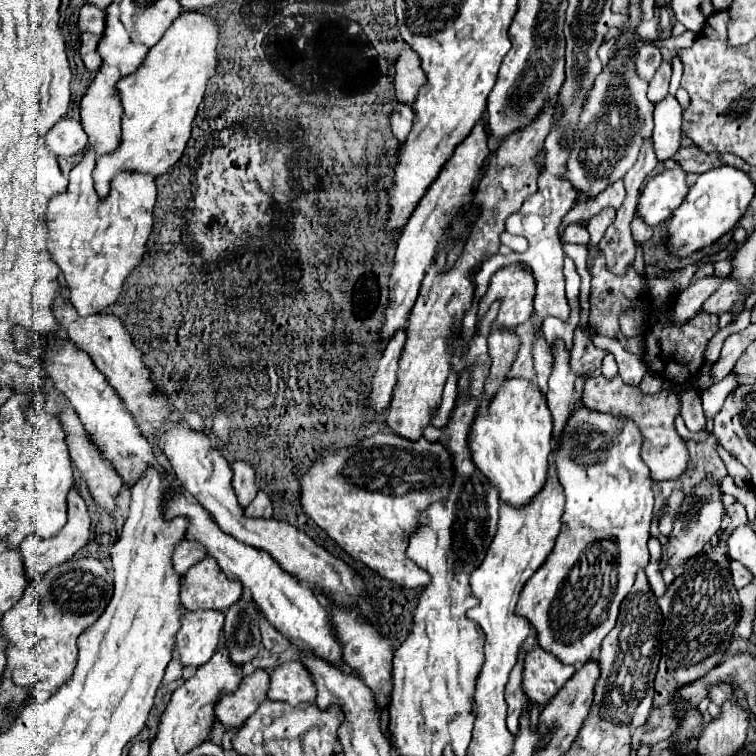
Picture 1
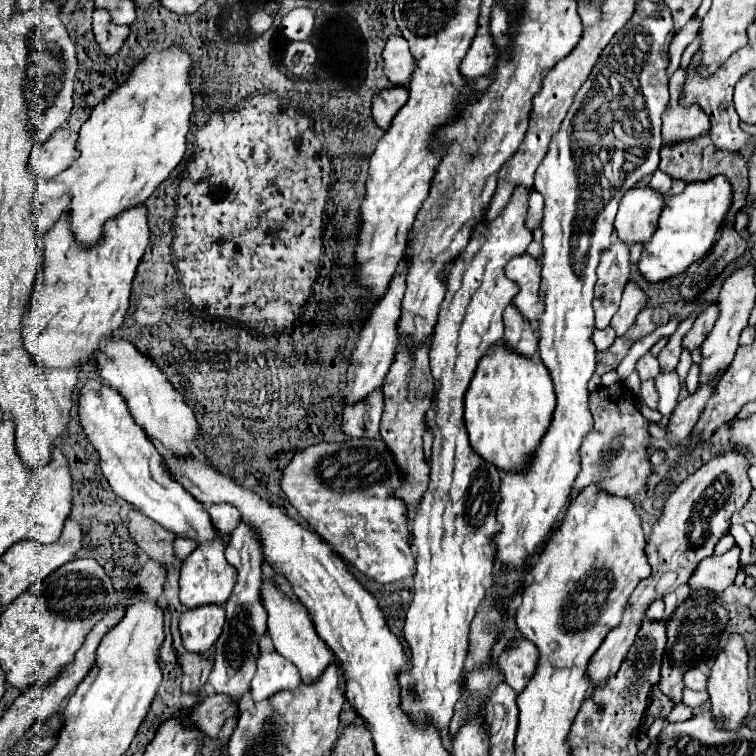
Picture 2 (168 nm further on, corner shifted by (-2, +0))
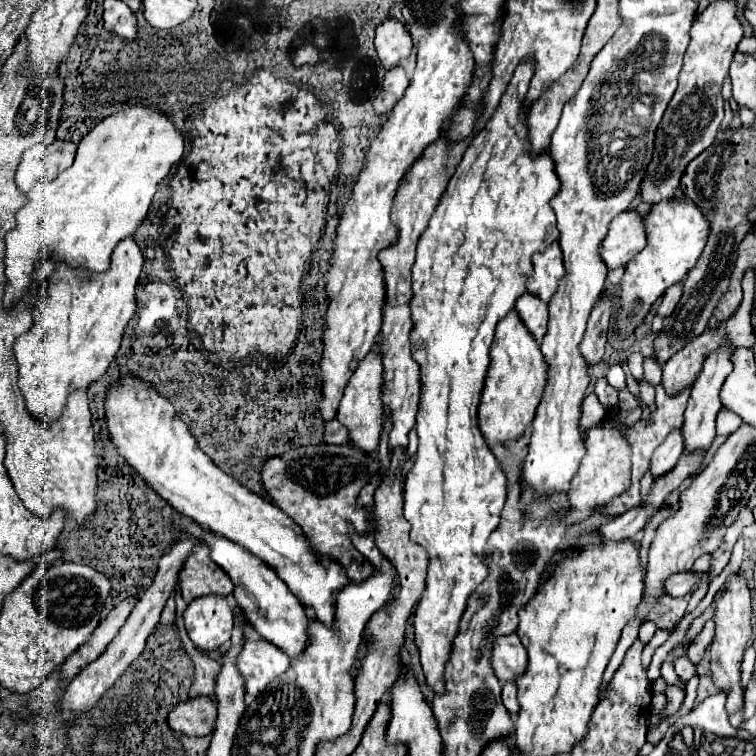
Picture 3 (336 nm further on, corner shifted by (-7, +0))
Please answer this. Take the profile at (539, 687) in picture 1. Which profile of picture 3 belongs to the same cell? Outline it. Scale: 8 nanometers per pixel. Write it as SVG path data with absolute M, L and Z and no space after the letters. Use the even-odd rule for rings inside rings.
M498 636L492 644L492 670L500 682L514 682L516 676L526 668L528 654L520 644L518 636Z

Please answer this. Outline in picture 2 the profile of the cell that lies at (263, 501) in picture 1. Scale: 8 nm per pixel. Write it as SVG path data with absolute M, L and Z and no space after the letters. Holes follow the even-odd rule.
M239 522L231 532L231 544L225 548L225 558L237 568L237 584L231 598L225 604L227 620L223 626L223 634L215 644L215 662L213 672L209 674L209 682L215 692L227 694L233 700L239 700L247 690L255 676L255 664L259 656L259 638L267 630L267 610L261 600L261 564L263 564L263 546L257 538L255 530Z

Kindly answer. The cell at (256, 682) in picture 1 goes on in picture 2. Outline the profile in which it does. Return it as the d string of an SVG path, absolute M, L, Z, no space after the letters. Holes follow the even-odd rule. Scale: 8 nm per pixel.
M213 694L199 702L191 712L191 724L197 726L205 736L217 738L225 720L239 716L239 706L227 694Z

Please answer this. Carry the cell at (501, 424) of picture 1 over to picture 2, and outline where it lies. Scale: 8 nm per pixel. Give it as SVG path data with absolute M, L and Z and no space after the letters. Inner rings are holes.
M497 344L495 348L491 348L489 356L487 358L483 356L483 360L479 362L479 368L465 396L465 426L469 432L471 448L483 460L491 462L499 470L521 474L531 464L533 450L537 450L543 436L547 434L553 420L553 410L555 410L555 390L547 368L543 368L543 362L523 360L523 356L515 356L515 352L507 352L503 344Z

